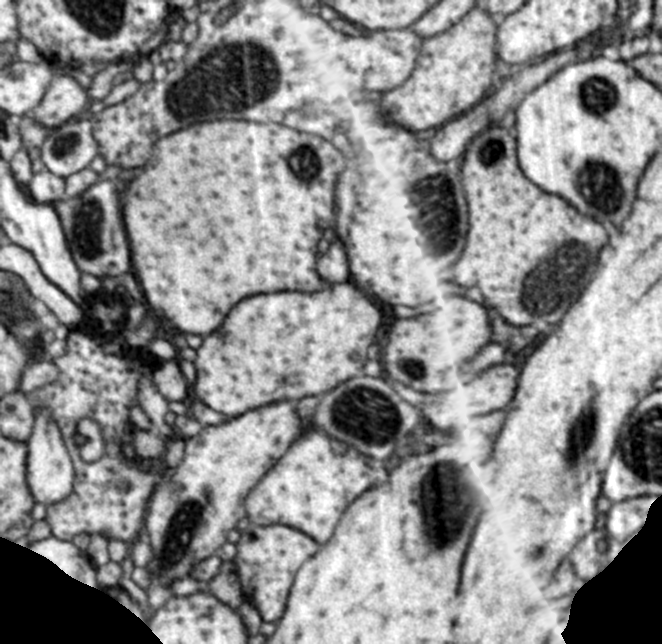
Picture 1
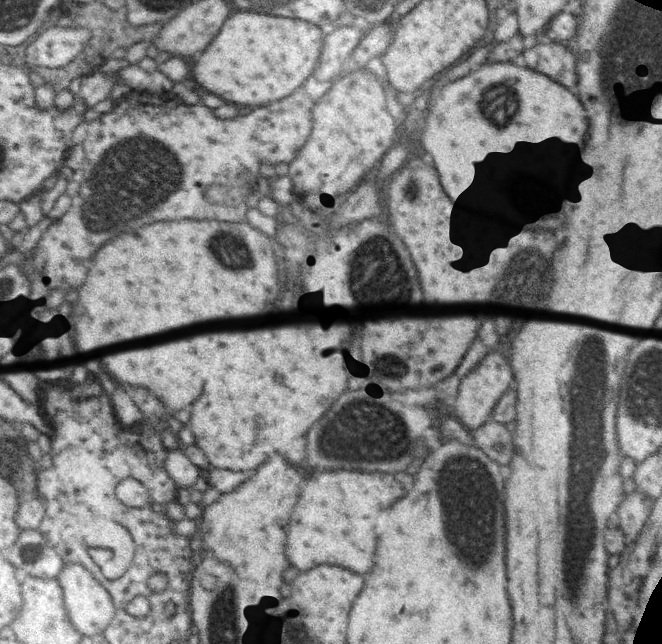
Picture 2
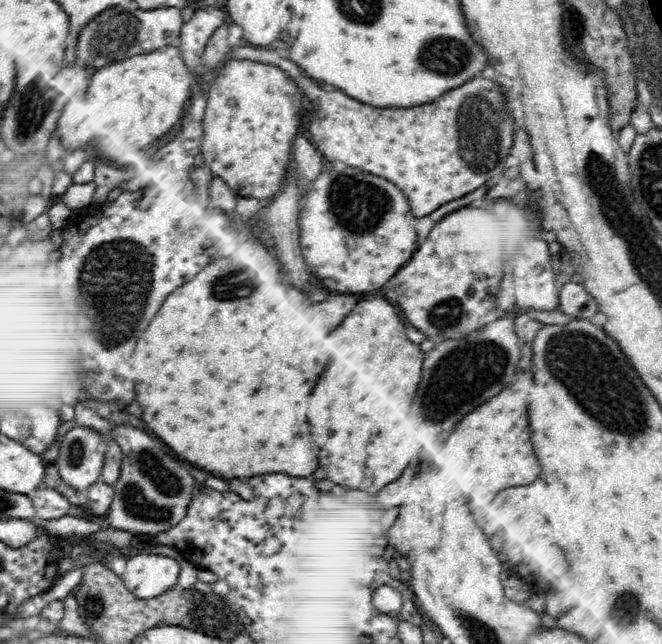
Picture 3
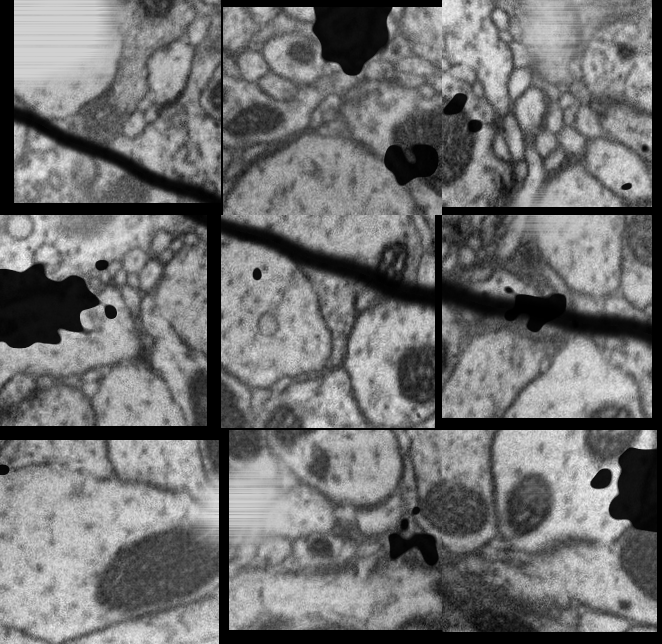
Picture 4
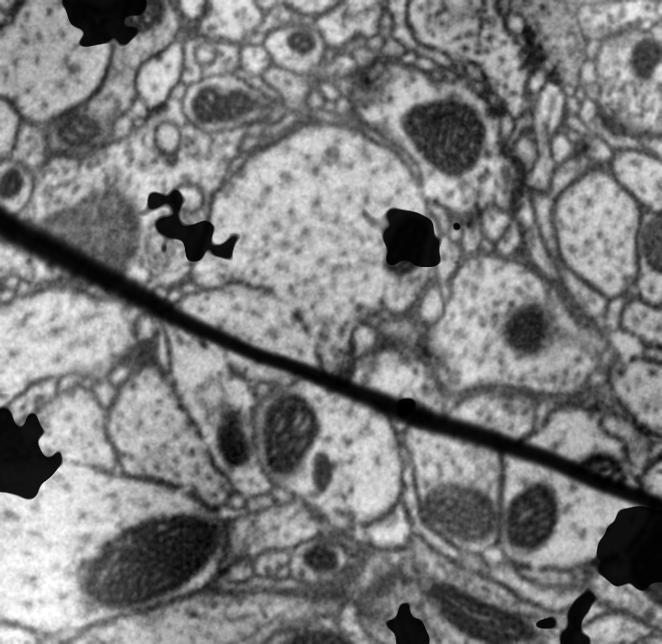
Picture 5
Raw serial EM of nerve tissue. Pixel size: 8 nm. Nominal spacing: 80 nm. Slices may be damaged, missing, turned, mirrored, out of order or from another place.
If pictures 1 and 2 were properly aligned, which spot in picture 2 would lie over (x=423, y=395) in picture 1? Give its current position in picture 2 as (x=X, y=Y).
(x=413, y=388)

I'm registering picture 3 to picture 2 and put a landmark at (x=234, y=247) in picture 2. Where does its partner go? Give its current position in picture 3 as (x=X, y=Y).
(x=235, y=280)

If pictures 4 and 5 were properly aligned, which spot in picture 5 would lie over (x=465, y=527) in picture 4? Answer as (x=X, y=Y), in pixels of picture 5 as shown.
(x=476, y=531)

